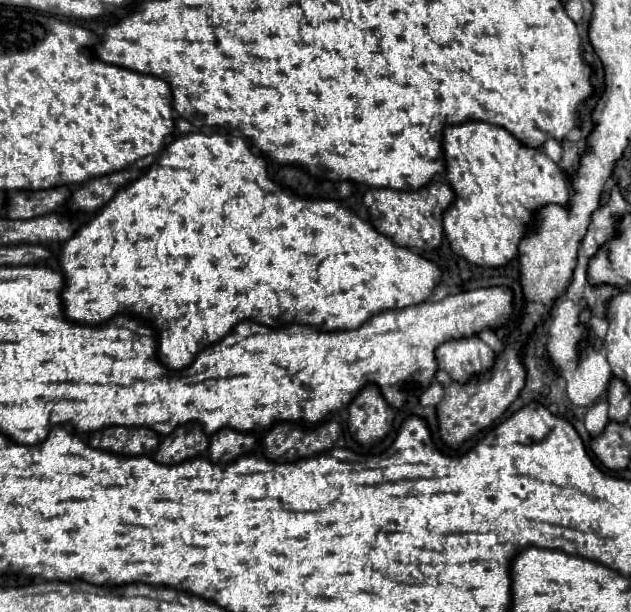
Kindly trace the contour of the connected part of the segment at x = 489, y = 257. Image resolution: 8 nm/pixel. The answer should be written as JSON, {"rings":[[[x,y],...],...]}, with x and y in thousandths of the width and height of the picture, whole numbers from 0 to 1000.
{"rings":[[[742,198],[732,204],[710,204],[704,211],[704,260],[707,260],[707,292],[719,312],[719,332],[704,345],[704,384],[713,407],[761,436],[796,436],[821,417],[821,397],[834,384],[834,368],[846,355],[846,345],[884,332],[897,335],[903,325],[903,306],[894,292],[887,273],[859,247],[824,234],[799,208]]]}

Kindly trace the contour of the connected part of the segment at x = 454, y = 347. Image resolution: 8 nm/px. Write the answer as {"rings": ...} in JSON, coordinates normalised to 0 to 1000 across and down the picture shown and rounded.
{"rings":[[[732,551],[700,560],[691,570],[694,600],[719,623],[739,626],[748,613],[767,609],[783,596],[783,574],[761,551]]]}

